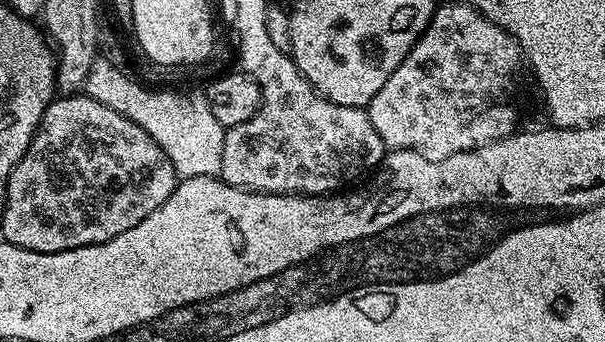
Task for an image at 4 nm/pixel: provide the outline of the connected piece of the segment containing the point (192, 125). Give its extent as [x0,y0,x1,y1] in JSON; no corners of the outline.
[83,59,224,178]

